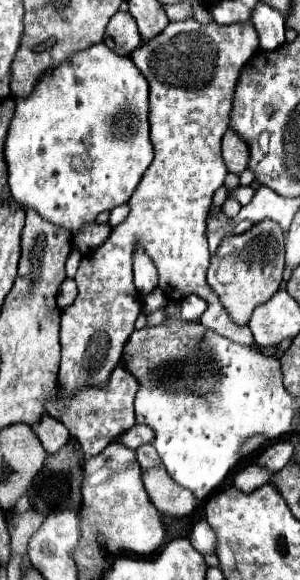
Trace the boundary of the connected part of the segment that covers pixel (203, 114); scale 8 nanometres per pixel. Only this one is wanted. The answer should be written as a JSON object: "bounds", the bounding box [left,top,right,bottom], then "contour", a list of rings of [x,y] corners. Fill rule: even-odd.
{"bounds":[59,19,257,393],"contour":[[[195,19],[169,23],[159,37],[151,41],[143,41],[141,47],[131,55],[135,67],[143,73],[149,87],[149,127],[151,127],[151,143],[155,149],[155,159],[143,173],[135,193],[129,199],[131,213],[129,217],[111,231],[107,241],[97,247],[93,253],[85,255],[79,263],[75,281],[79,285],[79,295],[73,305],[63,309],[61,313],[61,369],[59,369],[59,385],[63,385],[63,393],[75,393],[75,389],[83,389],[83,385],[103,385],[111,375],[111,369],[119,365],[121,351],[135,329],[135,319],[142,311],[142,300],[133,283],[133,243],[141,243],[147,255],[153,259],[159,276],[159,285],[167,299],[181,301],[187,295],[199,295],[207,301],[205,315],[200,317],[201,324],[207,329],[215,329],[215,333],[223,337],[231,337],[231,341],[239,341],[241,345],[251,345],[253,337],[247,325],[235,325],[227,311],[219,305],[219,297],[211,293],[211,287],[205,281],[209,267],[209,249],[205,237],[205,219],[213,195],[227,175],[227,167],[221,155],[221,137],[229,129],[229,111],[233,101],[233,89],[241,67],[249,61],[249,57],[257,51],[255,43],[255,27],[251,21],[219,25],[219,23],[197,23]]]}

